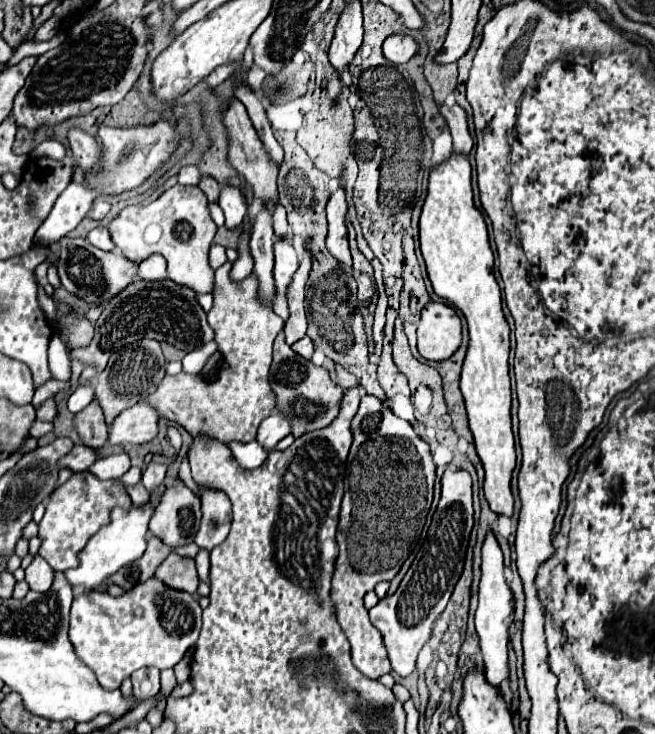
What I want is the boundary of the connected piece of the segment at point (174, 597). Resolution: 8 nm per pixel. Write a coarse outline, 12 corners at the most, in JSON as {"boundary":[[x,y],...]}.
{"boundary":[[154,577],[80,595],[70,641],[104,689],[172,669],[202,607]]}

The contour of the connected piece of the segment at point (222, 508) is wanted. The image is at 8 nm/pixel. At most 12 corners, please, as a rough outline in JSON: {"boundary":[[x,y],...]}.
{"boundary":[[202,489],[194,543],[212,551],[228,537],[232,509],[220,491]]}

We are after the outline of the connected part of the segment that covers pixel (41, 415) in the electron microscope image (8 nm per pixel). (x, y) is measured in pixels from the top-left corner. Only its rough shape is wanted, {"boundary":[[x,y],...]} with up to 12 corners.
{"boundary":[[46,401],[36,418],[52,422],[56,417],[56,401]]}

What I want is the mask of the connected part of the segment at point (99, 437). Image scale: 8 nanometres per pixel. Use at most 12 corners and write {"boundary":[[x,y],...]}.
{"boundary":[[94,401],[74,417],[84,445],[100,449],[108,439],[102,409]]}

